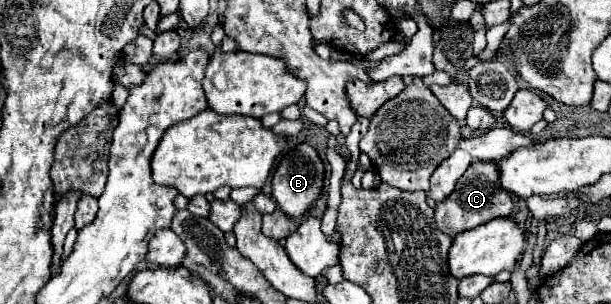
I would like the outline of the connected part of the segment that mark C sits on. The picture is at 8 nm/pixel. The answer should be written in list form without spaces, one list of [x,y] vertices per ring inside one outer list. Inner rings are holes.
[[[478,162],[478,164],[472,164],[464,176],[458,180],[454,192],[436,204],[436,224],[438,224],[438,230],[442,230],[444,234],[448,236],[456,236],[460,232],[466,232],[466,230],[472,230],[480,224],[486,224],[494,218],[506,218],[510,216],[514,208],[514,202],[512,202],[512,196],[508,192],[504,192],[498,184],[498,168],[494,162]]]

